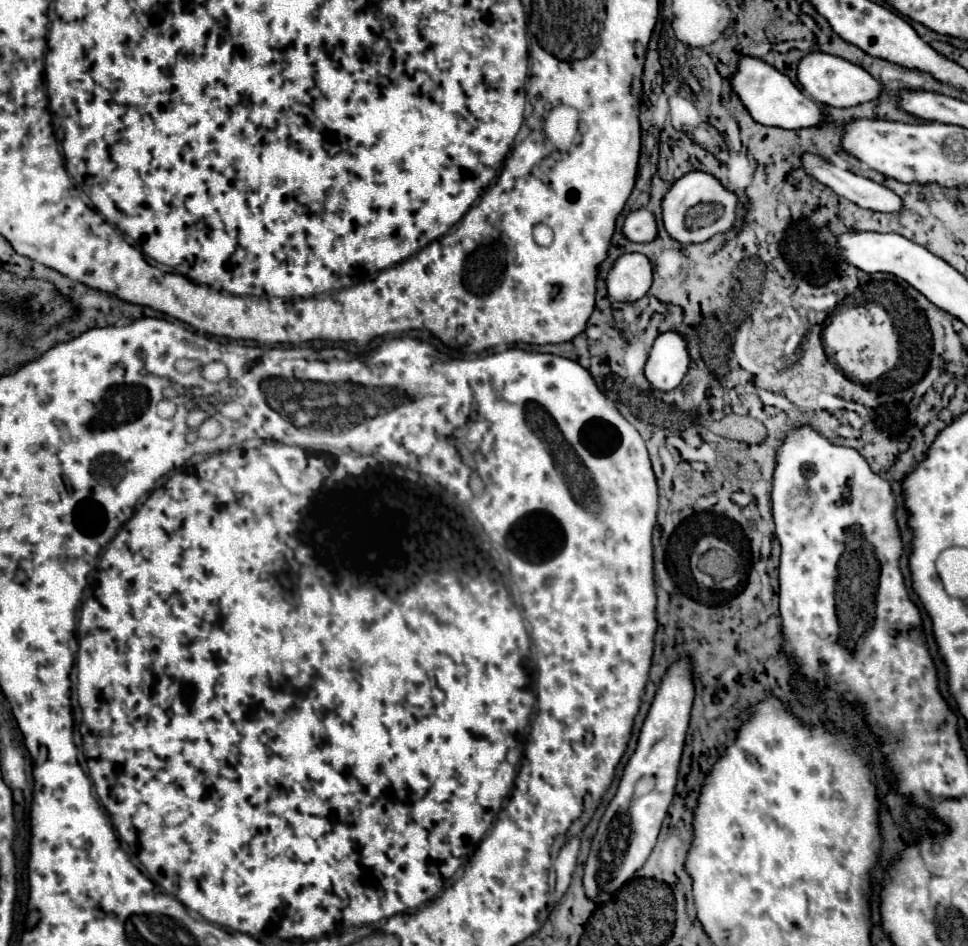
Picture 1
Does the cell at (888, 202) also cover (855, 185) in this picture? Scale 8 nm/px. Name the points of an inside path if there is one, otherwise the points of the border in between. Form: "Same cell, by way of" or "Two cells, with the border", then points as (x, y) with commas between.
Same cell, by way of (872, 190)

